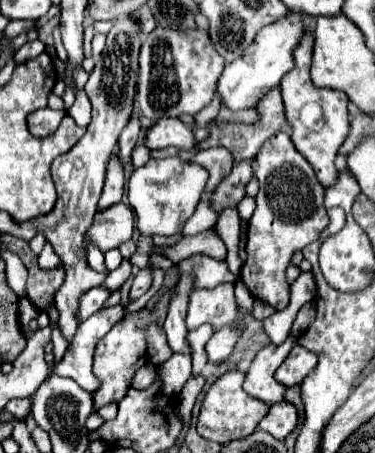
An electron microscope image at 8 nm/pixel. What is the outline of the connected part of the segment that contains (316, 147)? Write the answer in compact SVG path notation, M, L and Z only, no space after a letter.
M305 34L305 38L301 40L301 46L297 46L297 54L295 54L297 66L289 74L285 74L285 78L281 80L281 96L283 96L287 122L293 128L291 140L295 144L295 148L307 158L307 162L313 166L317 178L327 188L329 182L333 182L333 178L337 178L333 160L335 160L339 146L345 142L345 138L349 134L349 116L347 116L349 100L339 90L335 90L335 92L321 90L311 84L311 78L309 78L311 52L313 52L313 36Z

